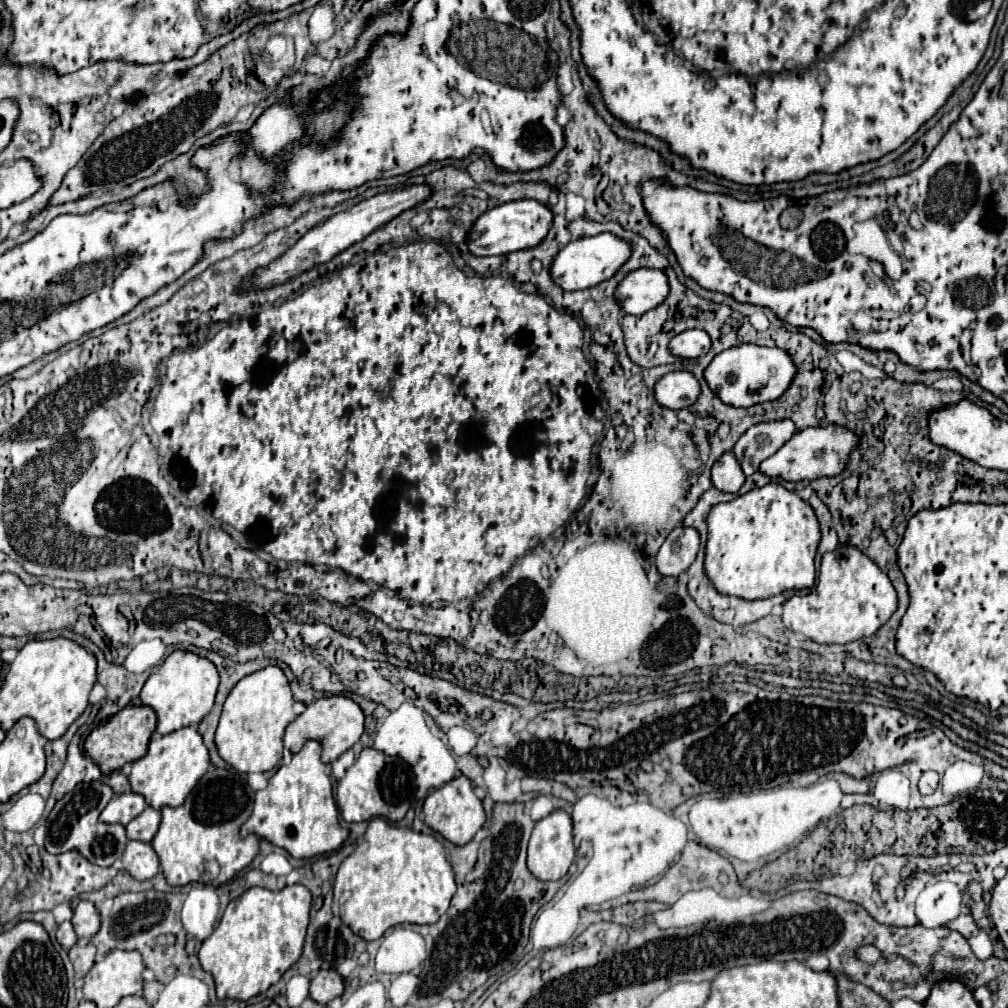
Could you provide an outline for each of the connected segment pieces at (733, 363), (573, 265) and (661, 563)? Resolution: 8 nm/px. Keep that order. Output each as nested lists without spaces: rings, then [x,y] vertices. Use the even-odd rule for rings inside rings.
[[[738,345],[738,347],[732,347],[732,349],[726,349],[726,351],[718,353],[714,357],[714,361],[708,365],[704,377],[706,377],[708,385],[712,387],[712,391],[716,391],[718,397],[724,403],[734,405],[734,407],[750,407],[750,405],[756,405],[756,403],[766,403],[766,401],[778,399],[790,387],[796,373],[798,373],[798,367],[794,365],[790,353],[784,351],[784,349],[760,347],[760,345]]]
[[[614,233],[580,237],[580,239],[568,243],[568,247],[564,247],[564,251],[560,251],[560,255],[556,255],[556,263],[552,263],[552,279],[560,287],[564,287],[564,291],[590,289],[602,281],[612,279],[630,257],[632,257],[632,243],[626,239],[620,239]]]
[[[678,525],[662,543],[656,555],[656,567],[662,575],[678,577],[684,573],[698,553],[698,531],[694,527]]]

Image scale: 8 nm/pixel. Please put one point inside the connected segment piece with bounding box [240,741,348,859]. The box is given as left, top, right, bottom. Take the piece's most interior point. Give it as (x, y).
(297, 812)

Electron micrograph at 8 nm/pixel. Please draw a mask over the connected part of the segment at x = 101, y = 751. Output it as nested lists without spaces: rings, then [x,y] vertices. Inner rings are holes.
[[[128,705],[122,711],[118,711],[116,715],[112,715],[108,721],[98,725],[88,735],[88,739],[84,741],[84,751],[100,767],[100,771],[104,775],[108,775],[108,773],[120,769],[124,763],[132,763],[132,761],[140,759],[142,755],[146,755],[148,741],[150,741],[150,735],[154,733],[154,729],[156,729],[156,713],[152,707]]]

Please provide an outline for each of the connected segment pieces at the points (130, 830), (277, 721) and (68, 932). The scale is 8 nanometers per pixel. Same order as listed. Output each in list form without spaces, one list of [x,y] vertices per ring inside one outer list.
[[[146,807],[136,819],[132,819],[126,825],[126,835],[128,839],[138,839],[138,841],[152,841],[152,837],[156,835],[160,825],[160,811]]]
[[[268,665],[240,679],[230,691],[216,729],[216,747],[220,757],[240,773],[270,771],[282,759],[282,735],[296,717],[292,711],[292,691],[278,665]]]
[[[64,921],[64,923],[58,927],[58,931],[56,931],[56,939],[58,939],[58,943],[60,943],[66,951],[78,941],[78,935],[74,933],[74,927],[72,927],[70,921]]]

